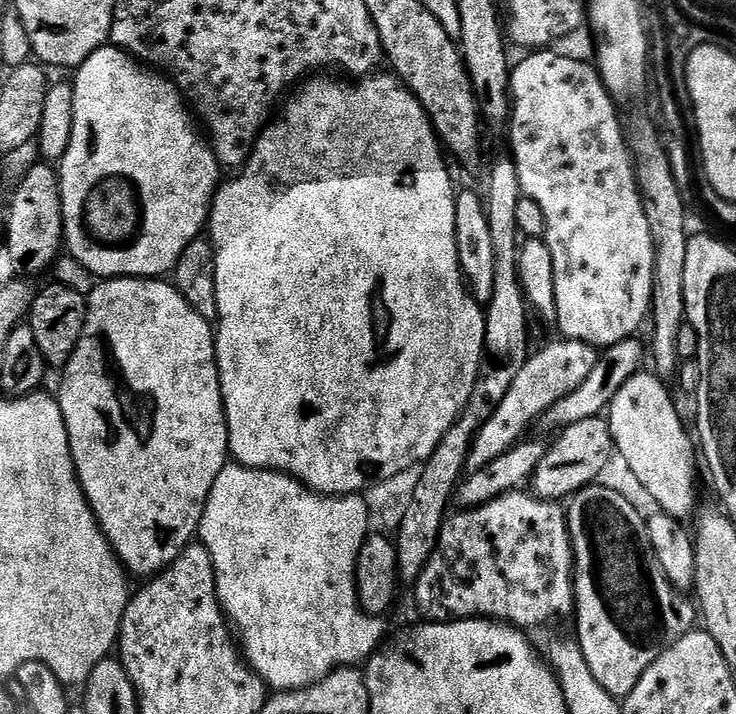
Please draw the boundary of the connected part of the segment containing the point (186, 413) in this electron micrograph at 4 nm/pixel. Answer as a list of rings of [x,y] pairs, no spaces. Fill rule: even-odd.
[[[108,278],[97,283],[96,289],[86,297],[88,316],[84,320],[82,338],[70,362],[63,369],[64,381],[60,384],[60,392],[58,391],[62,418],[66,422],[66,434],[70,442],[70,454],[74,458],[76,476],[80,479],[84,496],[120,563],[133,577],[144,576],[140,578],[151,578],[162,569],[169,568],[174,558],[178,558],[178,554],[182,554],[193,543],[200,530],[200,519],[206,510],[214,478],[222,474],[224,465],[230,460],[228,419],[224,416],[213,325],[202,318],[202,314],[198,314],[198,310],[194,310],[190,302],[186,302],[186,298],[182,298],[175,283],[168,281],[167,284],[166,281],[164,278]]]

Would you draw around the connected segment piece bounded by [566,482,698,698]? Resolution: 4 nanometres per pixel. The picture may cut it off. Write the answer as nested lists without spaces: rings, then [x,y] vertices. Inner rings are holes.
[[[600,482],[588,485],[566,504],[572,543],[572,585],[576,595],[574,639],[586,658],[586,666],[590,666],[602,690],[623,698],[632,693],[634,686],[638,686],[638,678],[642,678],[644,671],[663,654],[664,649],[674,646],[678,638],[693,631],[695,624],[692,623],[695,620],[697,623],[698,608],[695,603],[687,604],[676,597],[679,596],[677,589],[673,588],[652,555],[645,517],[636,516],[631,502],[622,493],[602,485]]]

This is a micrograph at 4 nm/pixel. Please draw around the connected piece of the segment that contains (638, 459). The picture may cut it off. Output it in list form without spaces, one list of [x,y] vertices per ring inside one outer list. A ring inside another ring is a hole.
[[[647,371],[637,372],[625,382],[622,390],[618,390],[618,394],[614,394],[612,403],[608,405],[606,419],[619,459],[620,456],[624,459],[625,466],[632,471],[633,478],[644,487],[645,494],[657,504],[655,507],[659,511],[684,522],[688,515],[691,517],[697,511],[698,452],[694,447],[693,437],[690,432],[688,437],[688,432],[680,421],[680,412],[664,385],[667,383]]]

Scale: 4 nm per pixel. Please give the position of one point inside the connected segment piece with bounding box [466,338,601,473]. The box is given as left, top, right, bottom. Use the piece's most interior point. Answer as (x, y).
(549, 375)

